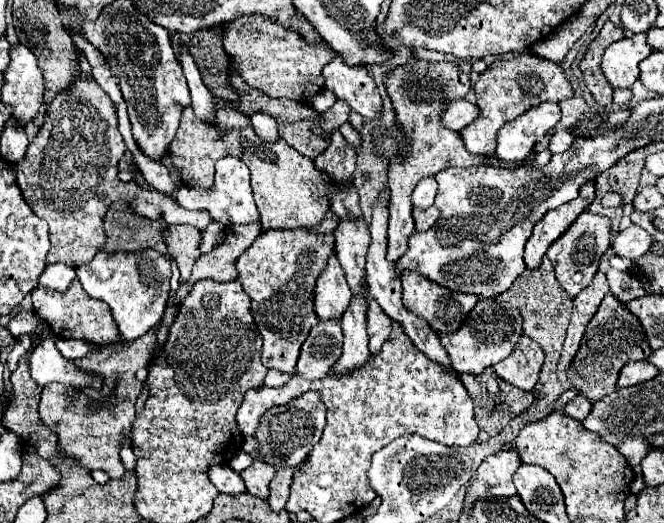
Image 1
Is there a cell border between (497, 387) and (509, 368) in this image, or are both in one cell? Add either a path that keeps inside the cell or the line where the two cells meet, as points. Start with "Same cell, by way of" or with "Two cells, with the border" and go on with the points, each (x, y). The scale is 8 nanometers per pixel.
Two cells, with the border (493, 367), (493, 370), (503, 380), (509, 382), (509, 384), (513, 384), (513, 386), (521, 390), (534, 391)

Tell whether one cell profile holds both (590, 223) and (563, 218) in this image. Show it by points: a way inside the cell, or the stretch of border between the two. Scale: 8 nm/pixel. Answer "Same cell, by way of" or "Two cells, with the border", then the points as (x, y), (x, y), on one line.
Two cells, with the border (546, 257), (547, 250), (551, 247), (551, 244), (554, 244), (573, 225), (573, 222), (586, 209), (588, 209)

